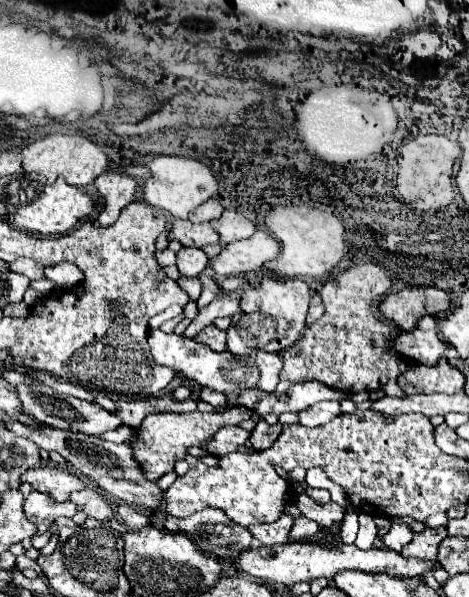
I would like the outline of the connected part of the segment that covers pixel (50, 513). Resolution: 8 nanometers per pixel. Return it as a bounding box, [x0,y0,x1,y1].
[23,491,77,527]

